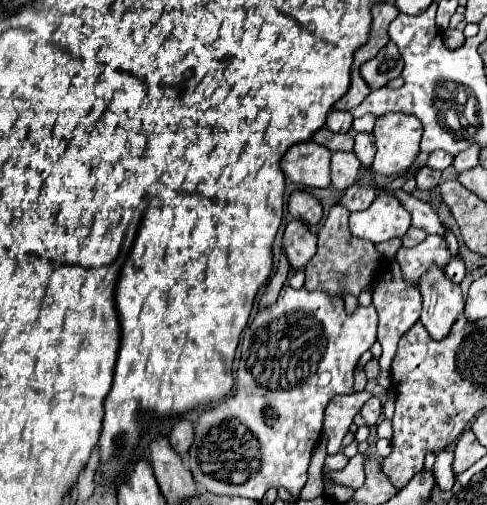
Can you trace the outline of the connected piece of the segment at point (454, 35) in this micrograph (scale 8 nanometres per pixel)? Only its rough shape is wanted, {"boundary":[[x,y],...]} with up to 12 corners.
{"boundary":[[446,29],[444,45],[458,49],[466,39],[458,29]]}

